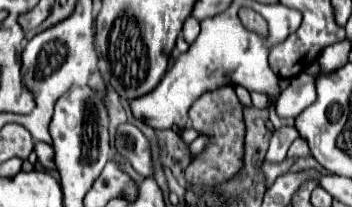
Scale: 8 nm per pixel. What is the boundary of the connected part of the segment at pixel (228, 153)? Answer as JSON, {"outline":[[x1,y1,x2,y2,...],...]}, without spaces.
{"outline":[[218,87,216,91,208,91,202,95,190,109,192,127,204,135,210,135,210,145,204,149,186,169,188,183,206,183,216,185,232,177,242,167,242,139,244,139,244,119,242,119,242,105,232,87]]}

